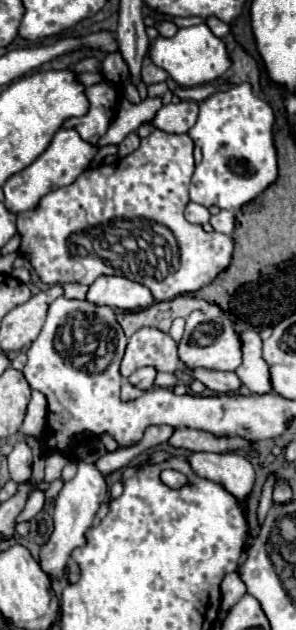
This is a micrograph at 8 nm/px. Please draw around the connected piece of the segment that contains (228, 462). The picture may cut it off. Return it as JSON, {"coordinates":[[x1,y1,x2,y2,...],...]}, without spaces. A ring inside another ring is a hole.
{"coordinates":[[192,452,186,460,196,476,212,480,230,492,246,516,246,500,254,486,254,468,246,456,236,452]]}

